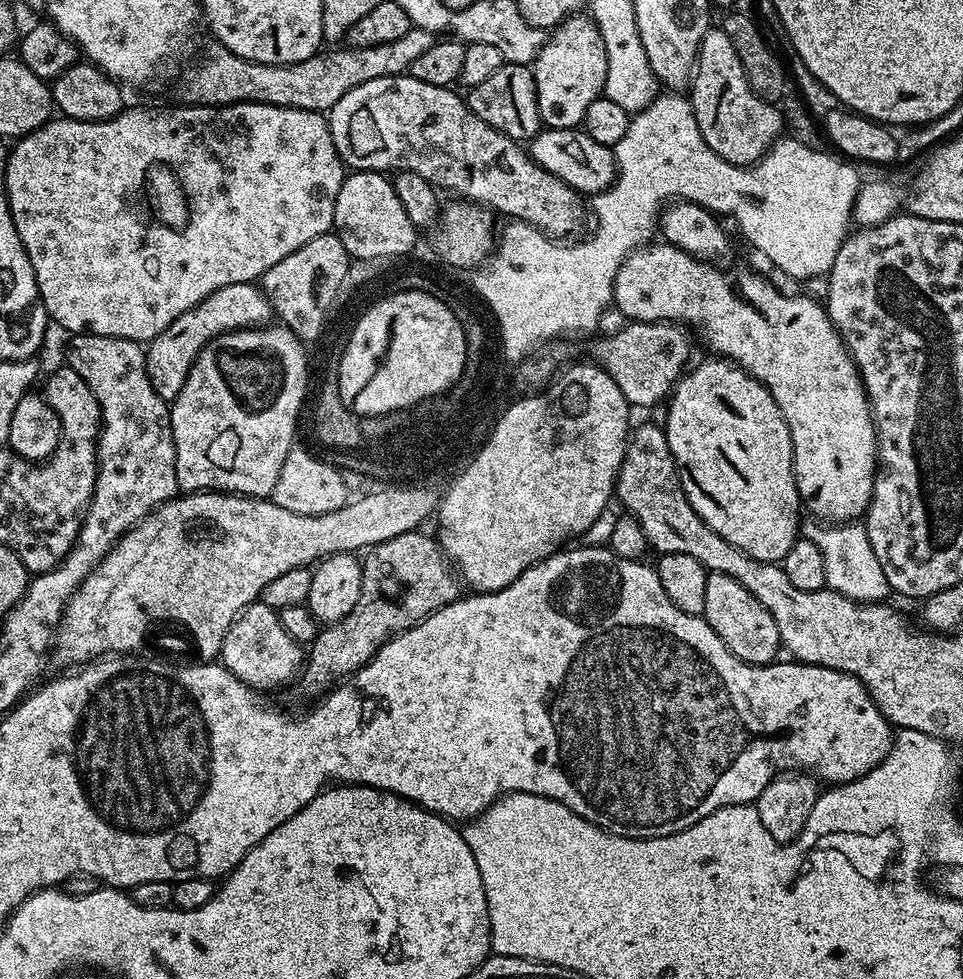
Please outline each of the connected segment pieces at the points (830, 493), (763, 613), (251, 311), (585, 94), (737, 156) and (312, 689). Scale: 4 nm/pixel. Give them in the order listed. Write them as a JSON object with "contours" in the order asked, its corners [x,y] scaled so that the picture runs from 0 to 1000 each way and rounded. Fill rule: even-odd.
{"contours":[[[[693,247],[684,248],[678,248],[676,251],[666,251],[659,257],[655,257],[648,266],[648,271],[640,281],[639,314],[656,329],[668,329],[670,331],[701,329],[707,333],[713,333],[720,340],[722,340],[721,338],[727,339],[732,353],[739,359],[736,361],[748,366],[755,366],[761,372],[767,372],[784,388],[791,390],[795,394],[795,398],[800,398],[804,411],[808,411],[808,419],[812,419],[812,423],[818,432],[820,447],[822,448],[822,475],[827,485],[827,498],[831,502],[834,518],[838,522],[840,519],[841,522],[839,523],[844,528],[856,533],[892,532],[901,521],[901,515],[906,511],[906,497],[910,491],[910,475],[912,473],[910,468],[910,433],[906,430],[906,416],[901,413],[901,400],[897,397],[897,391],[893,388],[893,380],[889,377],[889,371],[885,368],[881,354],[876,352],[876,347],[870,341],[868,334],[864,332],[859,314],[850,305],[838,300],[817,302],[816,299],[809,298],[795,283],[788,282],[785,278],[751,278],[753,276],[751,273],[737,270],[733,266],[726,266],[724,261],[712,259],[707,253],[702,253]]],[[[736,584],[733,590],[733,619],[731,620],[731,632],[754,656],[757,664],[771,676],[776,678],[801,678],[812,666],[808,639],[804,639],[804,631],[800,631],[800,623],[771,599],[771,594],[762,594],[754,586]]],[[[265,289],[240,290],[231,292],[231,296],[222,296],[206,313],[193,317],[168,341],[152,351],[152,374],[154,385],[160,398],[170,409],[183,408],[185,398],[193,390],[193,382],[197,382],[197,374],[206,366],[206,362],[224,343],[233,339],[242,339],[248,335],[269,335],[283,326],[282,311],[274,303],[273,297]]],[[[599,14],[585,20],[571,39],[566,40],[565,50],[557,56],[555,73],[562,128],[565,131],[602,131],[609,112],[613,112],[613,104],[625,97],[629,84],[629,47],[625,47],[625,35],[619,30],[614,15]]],[[[736,28],[728,41],[717,83],[717,101],[719,115],[729,141],[733,141],[733,149],[759,168],[784,168],[815,134],[811,111],[787,100],[787,96],[779,92],[771,63],[766,63],[766,55],[762,55],[762,47],[758,39],[754,39],[751,28]]],[[[438,541],[423,542],[381,561],[375,573],[377,578],[376,604],[372,609],[371,618],[363,623],[362,627],[359,627],[358,631],[337,638],[330,652],[322,659],[310,692],[313,695],[303,707],[305,712],[316,715],[334,711],[355,692],[360,693],[374,683],[400,655],[407,653],[413,647],[421,646],[422,642],[429,641],[459,619],[477,612],[480,599],[472,583],[466,578],[461,561],[457,559],[456,553],[450,546],[447,549],[439,543]]]]}

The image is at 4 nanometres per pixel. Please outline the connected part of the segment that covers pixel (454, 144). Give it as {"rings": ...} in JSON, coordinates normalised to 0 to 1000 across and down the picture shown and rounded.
{"rings":[[[426,76],[388,80],[388,84],[376,84],[376,88],[368,88],[368,92],[363,92],[359,96],[355,96],[355,100],[351,100],[351,104],[343,111],[343,117],[340,120],[341,131],[345,135],[345,144],[351,153],[354,165],[362,173],[371,176],[398,176],[400,178],[425,176],[426,178],[434,178],[434,182],[442,182],[442,186],[447,186],[458,197],[470,196],[468,198],[470,201],[485,204],[488,208],[498,208],[515,219],[520,217],[521,220],[528,221],[523,223],[531,223],[533,226],[548,229],[551,233],[559,234],[566,241],[572,241],[575,245],[586,247],[591,243],[601,242],[605,238],[602,236],[606,233],[606,217],[609,221],[607,205],[606,208],[602,205],[605,204],[603,197],[588,190],[588,186],[584,186],[584,182],[575,182],[575,178],[571,178],[571,174],[563,174],[563,170],[555,166],[551,158],[545,152],[544,155],[540,152],[543,150],[537,144],[530,142],[517,133],[513,133],[505,125],[501,125],[501,121],[496,121],[496,116],[492,116],[486,111],[483,99],[469,93],[474,92],[468,89],[460,90],[459,88],[447,88],[443,84],[434,84],[434,80],[430,80]]]}

